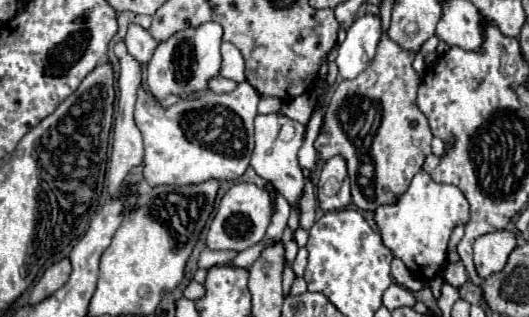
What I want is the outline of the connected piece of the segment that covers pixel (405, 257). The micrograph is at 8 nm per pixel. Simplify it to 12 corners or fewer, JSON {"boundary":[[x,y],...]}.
{"boundary":[[420,171],[378,207],[384,245],[416,275],[446,267],[448,239],[470,219],[456,185]]}

